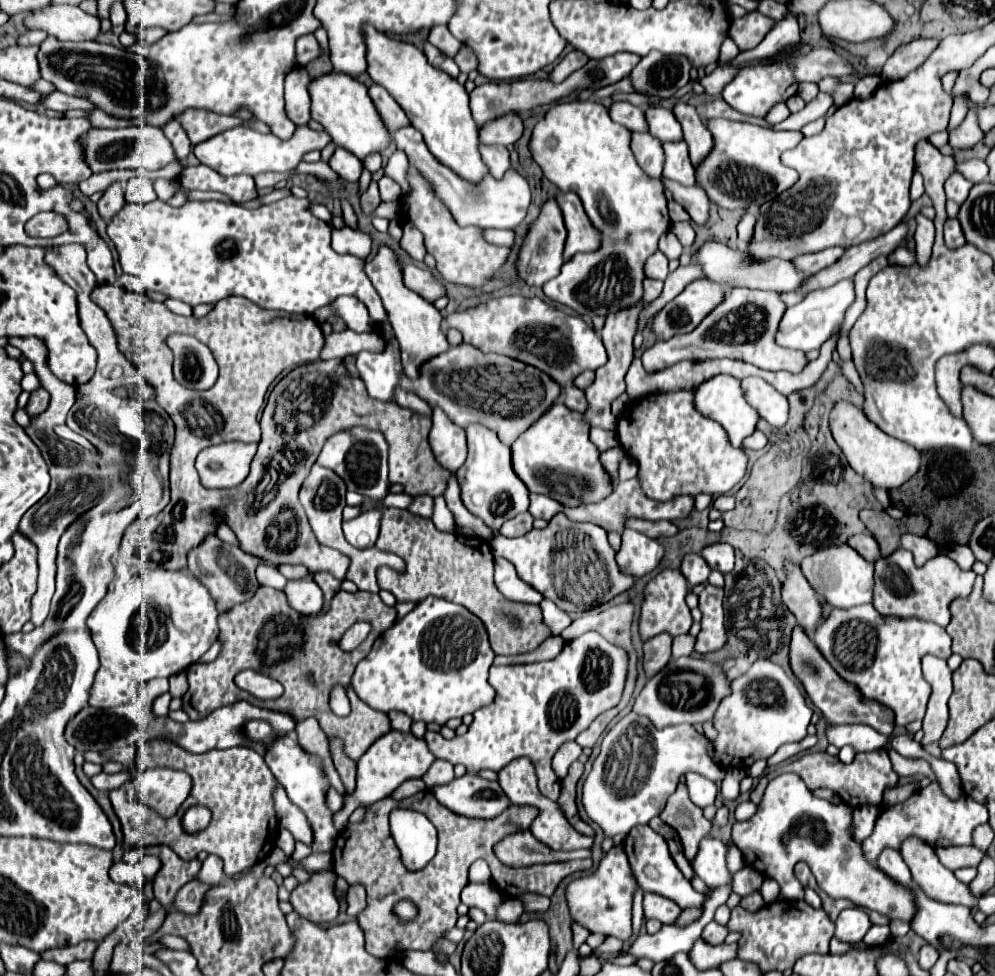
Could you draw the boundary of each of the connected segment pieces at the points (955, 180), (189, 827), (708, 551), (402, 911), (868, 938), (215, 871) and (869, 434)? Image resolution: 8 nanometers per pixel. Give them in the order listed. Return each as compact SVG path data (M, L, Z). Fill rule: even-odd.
M954 172L946 184L944 184L944 190L946 190L946 198L948 200L954 200L956 204L962 204L966 198L968 198L968 192L972 188L972 182L966 180L960 172Z
M200 804L190 806L190 808L186 810L184 818L182 818L182 828L184 828L186 832L190 832L190 834L208 828L208 824L210 824L210 812L208 812L204 806L200 806Z
M712 544L702 550L702 558L708 562L712 570L718 570L722 574L732 572L734 568L734 550L728 544Z
M410 900L399 901L394 907L394 913L404 923L412 921L418 914L418 909Z
M872 926L868 930L868 934L864 936L864 944L868 946L882 946L886 942L890 942L890 926Z
M208 856L202 862L202 870L198 874L198 880L206 882L206 884L216 884L216 882L220 884L224 878L226 878L226 874L222 868L222 860L218 856Z
M838 402L830 414L830 428L834 440L840 444L848 464L852 464L854 472L858 472L862 478L866 478L872 486L882 490L900 488L904 482L908 482L918 470L920 470L920 452L888 434L884 434L874 422L866 418L866 414L856 408L850 402Z

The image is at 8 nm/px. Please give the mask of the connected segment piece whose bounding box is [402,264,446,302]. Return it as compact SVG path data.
M406 264L406 266L402 266L402 274L404 274L404 284L428 302L434 302L436 298L446 294L444 286L440 282L436 282L436 278L430 274L430 270L422 270L414 264Z

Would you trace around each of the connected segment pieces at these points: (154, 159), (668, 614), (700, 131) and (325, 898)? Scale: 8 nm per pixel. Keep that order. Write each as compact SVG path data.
M138 124L138 126L120 128L120 130L92 128L84 136L84 148L86 148L86 162L92 168L92 172L104 172L104 170L116 170L116 168L158 170L178 160L172 148L172 142L164 136L162 128L150 126L150 124Z
M662 570L654 580L648 582L644 590L644 604L642 604L642 616L640 616L642 640L648 640L660 632L670 632L672 636L688 634L692 626L692 616L690 616L690 608L684 602L686 594L688 594L688 586L684 576L678 570Z
M678 102L672 112L678 118L678 122L682 124L682 132L684 132L688 150L690 150L692 166L698 168L704 162L704 158L708 158L708 152L712 152L712 144L714 144L712 134L704 126L704 122L694 106Z
M322 870L312 874L310 882L300 884L292 896L290 904L294 910L316 924L332 922L338 916L338 900L334 896L336 874L332 870Z

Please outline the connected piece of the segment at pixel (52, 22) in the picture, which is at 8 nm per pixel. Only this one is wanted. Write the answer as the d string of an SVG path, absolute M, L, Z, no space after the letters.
M46 6L24 22L28 28L46 30L58 40L96 40L100 36L98 16L82 12L78 6Z

